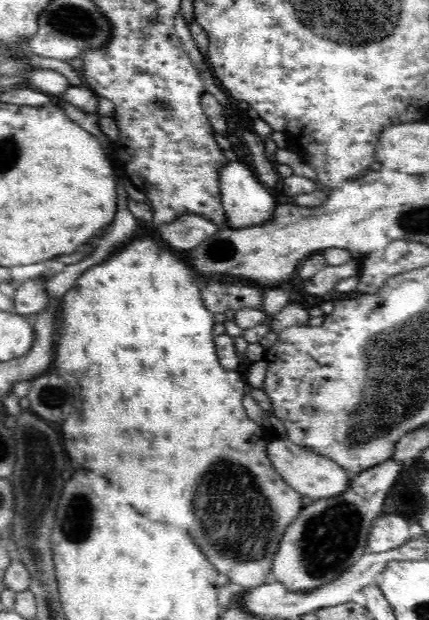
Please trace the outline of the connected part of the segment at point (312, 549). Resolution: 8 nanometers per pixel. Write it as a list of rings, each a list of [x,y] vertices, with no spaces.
[[[387,459],[380,465],[352,474],[351,486],[333,498],[317,498],[303,506],[297,518],[284,530],[283,540],[275,553],[272,572],[287,590],[307,592],[329,584],[353,566],[365,554],[371,527],[385,504],[387,490],[395,484],[403,463]]]

